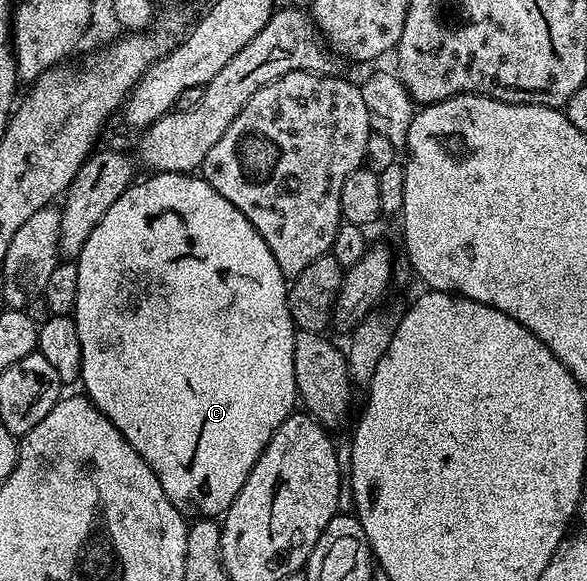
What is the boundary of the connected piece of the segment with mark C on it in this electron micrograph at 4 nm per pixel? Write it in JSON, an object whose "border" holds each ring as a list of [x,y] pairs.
{"border":[[[152,172],[144,181],[136,180],[121,199],[101,215],[101,223],[97,223],[97,227],[93,227],[93,235],[85,239],[85,247],[81,247],[75,266],[77,303],[73,316],[77,336],[81,338],[79,381],[83,385],[82,392],[108,417],[113,427],[125,435],[133,451],[149,463],[165,495],[169,495],[169,503],[173,503],[179,513],[188,519],[196,514],[203,519],[218,518],[227,512],[233,499],[237,499],[241,487],[245,487],[249,471],[253,471],[277,427],[281,427],[281,423],[285,423],[285,419],[297,409],[293,375],[293,343],[297,330],[287,302],[289,281],[283,276],[281,267],[277,267],[277,259],[273,259],[269,243],[265,243],[257,227],[253,227],[253,223],[249,223],[249,219],[245,219],[229,199],[225,199],[225,195],[217,192],[201,175]]]}

